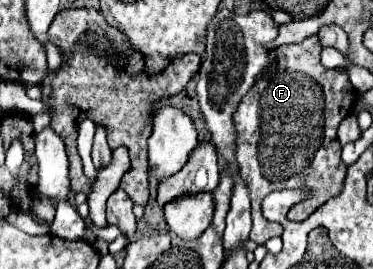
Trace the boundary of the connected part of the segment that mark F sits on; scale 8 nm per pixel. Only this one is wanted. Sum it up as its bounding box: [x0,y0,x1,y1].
[234,35,356,245]

